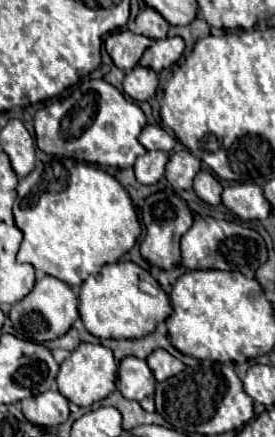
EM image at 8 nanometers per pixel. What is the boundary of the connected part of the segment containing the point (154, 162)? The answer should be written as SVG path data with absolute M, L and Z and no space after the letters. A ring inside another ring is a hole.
M146 152L134 164L134 174L140 184L156 184L164 176L164 166L168 162L166 152Z

